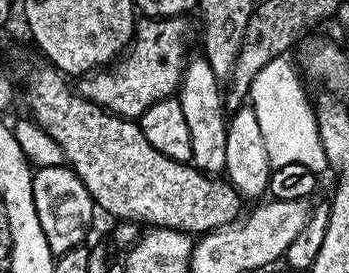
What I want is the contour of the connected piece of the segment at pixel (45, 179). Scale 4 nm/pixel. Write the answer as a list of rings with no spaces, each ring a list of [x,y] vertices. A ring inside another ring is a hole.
[[[65,164],[56,167],[37,168],[32,175],[33,202],[36,203],[37,218],[48,242],[49,251],[55,257],[83,244],[96,214],[94,200],[88,195],[83,181],[73,169]]]

